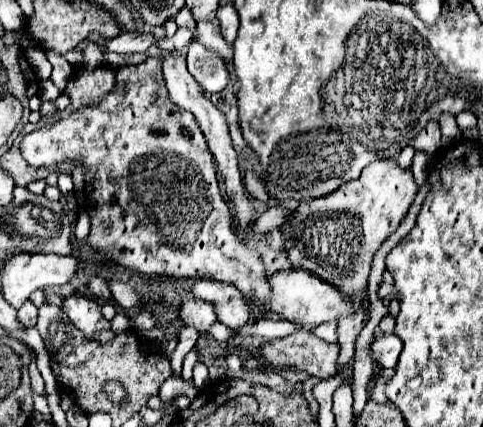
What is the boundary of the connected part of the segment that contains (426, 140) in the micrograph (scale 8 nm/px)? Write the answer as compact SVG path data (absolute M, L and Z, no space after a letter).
M431 120L421 132L419 136L411 142L411 146L415 148L415 152L425 152L425 154L435 154L441 148L441 134L439 134L439 124L435 120Z

